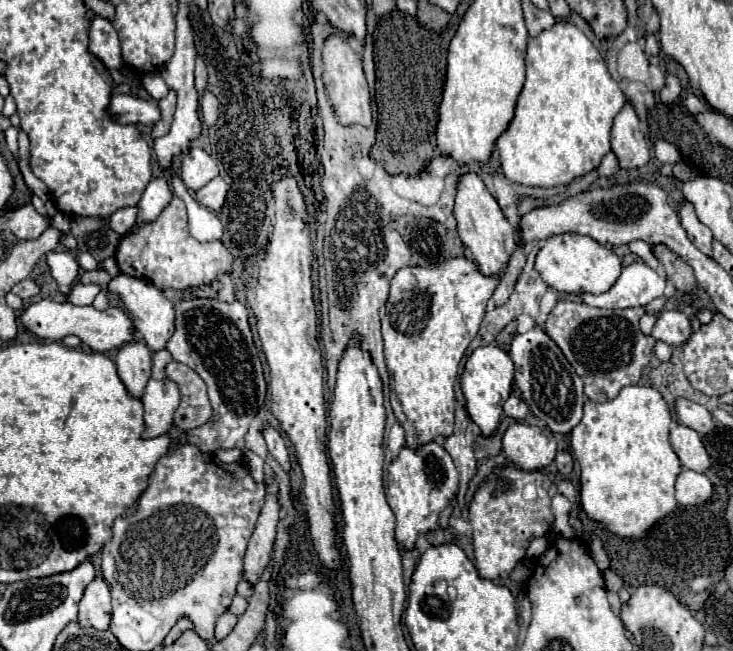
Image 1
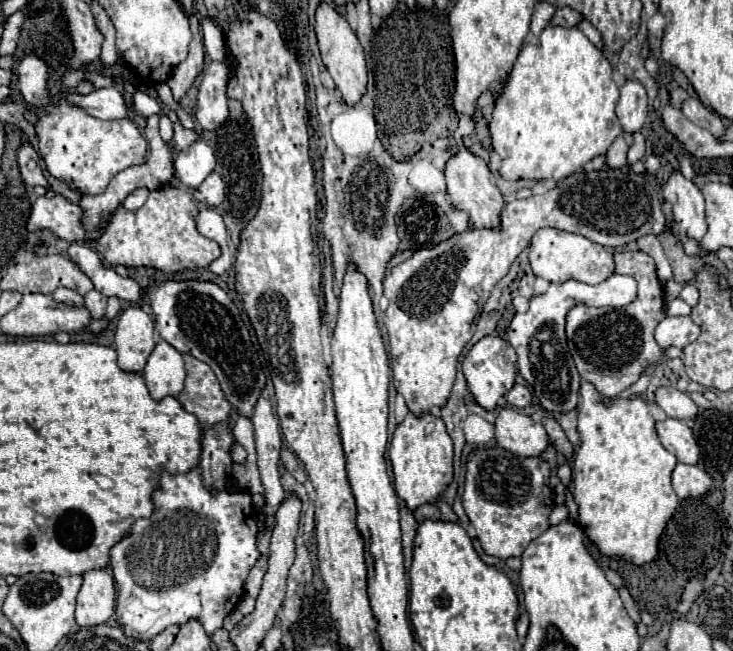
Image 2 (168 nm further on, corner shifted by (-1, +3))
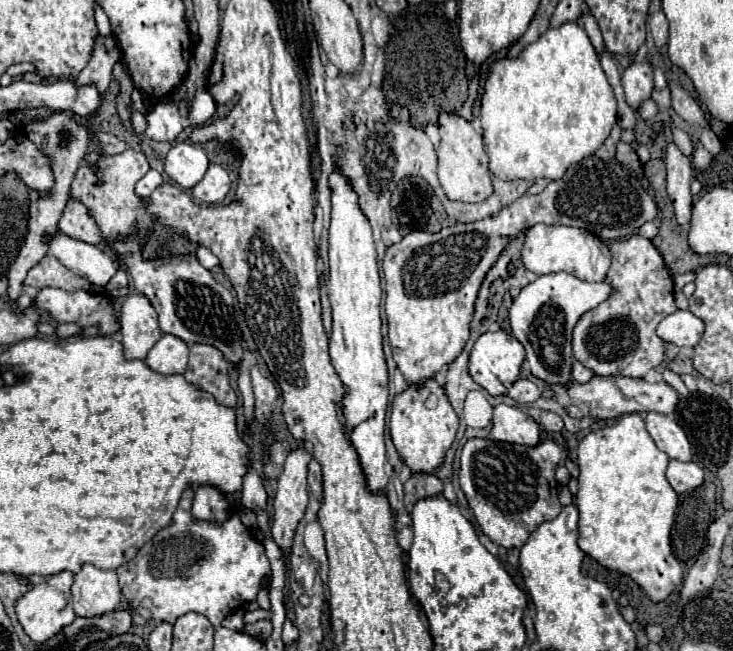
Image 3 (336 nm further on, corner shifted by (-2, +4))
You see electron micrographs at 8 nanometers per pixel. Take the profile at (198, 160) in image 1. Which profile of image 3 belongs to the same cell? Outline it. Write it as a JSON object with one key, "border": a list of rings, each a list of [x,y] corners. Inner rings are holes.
{"border":[[[182,142],[176,144],[166,156],[166,174],[182,188],[190,190],[198,184],[208,170],[208,156],[202,144]]]}

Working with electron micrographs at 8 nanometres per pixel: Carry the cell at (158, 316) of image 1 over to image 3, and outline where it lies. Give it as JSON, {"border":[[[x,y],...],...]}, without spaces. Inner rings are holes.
{"border":[[[58,232],[48,242],[50,252],[74,274],[86,278],[90,284],[104,288],[116,272],[114,260],[98,246],[72,240]]]}

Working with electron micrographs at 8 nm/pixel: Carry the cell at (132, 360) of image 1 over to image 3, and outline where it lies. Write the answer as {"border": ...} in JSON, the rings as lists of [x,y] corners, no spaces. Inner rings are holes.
{"border":[[[142,294],[126,296],[118,322],[126,360],[144,360],[148,350],[162,338],[158,314]]]}

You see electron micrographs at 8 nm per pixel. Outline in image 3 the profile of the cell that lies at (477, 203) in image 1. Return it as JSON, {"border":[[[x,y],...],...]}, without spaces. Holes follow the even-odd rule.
{"border":[[[440,114],[440,148],[438,148],[438,176],[440,184],[450,200],[478,204],[484,202],[492,192],[492,178],[488,170],[488,156],[484,152],[482,136],[456,114]]]}

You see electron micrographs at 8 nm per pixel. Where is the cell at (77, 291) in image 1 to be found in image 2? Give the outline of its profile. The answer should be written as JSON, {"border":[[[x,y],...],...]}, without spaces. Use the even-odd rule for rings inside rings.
{"border":[[[65,287],[57,289],[53,293],[53,299],[57,303],[65,303],[65,305],[71,305],[71,307],[83,307],[83,297],[77,291],[71,291],[71,289],[65,289]]]}

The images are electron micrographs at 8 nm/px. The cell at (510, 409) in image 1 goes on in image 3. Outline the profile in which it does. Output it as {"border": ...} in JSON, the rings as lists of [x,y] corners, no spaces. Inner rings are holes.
{"border":[[[520,378],[512,384],[512,388],[508,390],[508,396],[520,404],[520,406],[526,406],[526,404],[532,404],[540,398],[540,392],[536,388],[536,384],[532,380],[526,380],[526,378]]]}

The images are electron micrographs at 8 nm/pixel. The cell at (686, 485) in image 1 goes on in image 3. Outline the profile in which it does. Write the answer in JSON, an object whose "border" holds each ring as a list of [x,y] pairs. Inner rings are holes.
{"border":[[[670,460],[670,466],[666,470],[666,478],[678,494],[684,494],[684,492],[690,492],[690,490],[702,486],[704,470],[700,466],[696,466],[694,462]]]}

